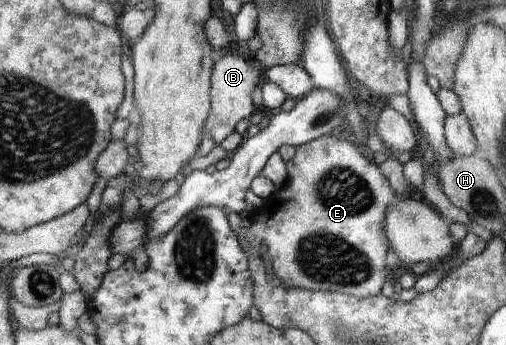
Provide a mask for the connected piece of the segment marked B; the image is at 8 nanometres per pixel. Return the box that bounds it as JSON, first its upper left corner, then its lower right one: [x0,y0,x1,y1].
[202,51,263,145]

